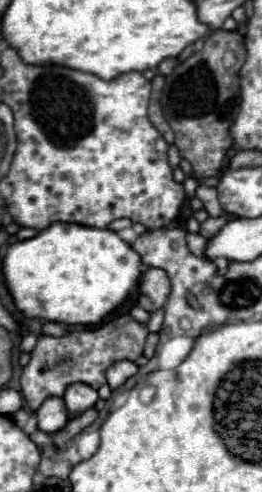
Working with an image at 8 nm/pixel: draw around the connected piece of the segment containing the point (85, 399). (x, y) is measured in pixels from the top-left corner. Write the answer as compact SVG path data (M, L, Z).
M75 383L71 385L65 395L63 395L63 401L65 401L65 407L67 407L67 413L69 417L77 417L81 415L83 411L91 409L95 405L95 401L99 399L97 391L89 385L83 385L83 383Z

